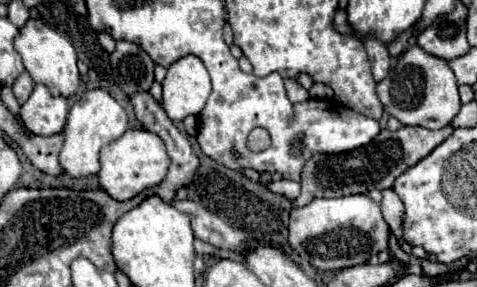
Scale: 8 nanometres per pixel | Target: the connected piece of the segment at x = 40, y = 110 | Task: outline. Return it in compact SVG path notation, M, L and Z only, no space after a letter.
M37 84L29 100L21 106L21 120L33 134L53 136L63 132L67 112L69 106L65 98L55 98L45 86Z

